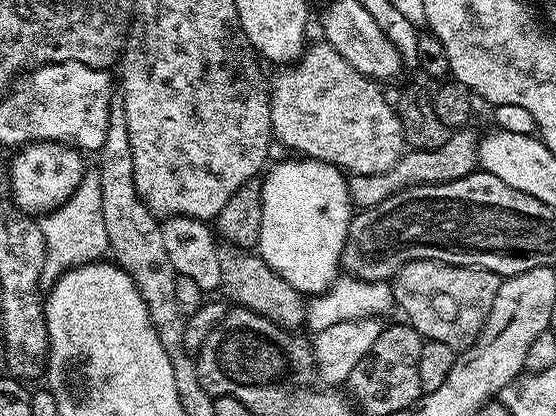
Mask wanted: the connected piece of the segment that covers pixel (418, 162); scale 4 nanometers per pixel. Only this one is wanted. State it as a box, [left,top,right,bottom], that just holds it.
[348,127,479,210]

